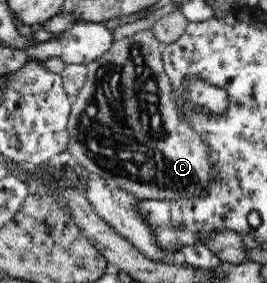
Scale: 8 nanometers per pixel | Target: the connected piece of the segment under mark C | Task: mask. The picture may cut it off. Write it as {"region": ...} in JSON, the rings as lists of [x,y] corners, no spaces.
{"region":[[[151,29],[141,30],[135,32],[131,37],[125,36],[119,41],[113,42],[112,47],[110,47],[106,53],[102,53],[100,57],[96,57],[94,61],[90,61],[90,63],[87,64],[88,69],[85,84],[82,86],[78,97],[74,98],[71,105],[71,113],[67,125],[68,132],[70,133],[68,150],[73,159],[75,159],[75,162],[86,168],[94,177],[104,180],[114,179],[123,190],[134,194],[138,200],[156,198],[162,201],[174,201],[184,198],[205,196],[206,191],[209,190],[209,185],[221,179],[218,178],[218,174],[212,169],[214,167],[214,162],[210,160],[208,146],[202,142],[198,133],[195,133],[185,121],[181,121],[179,111],[177,111],[177,107],[171,96],[173,87],[169,75],[165,72],[165,67],[163,66],[162,47],[162,43],[156,39]]]}

